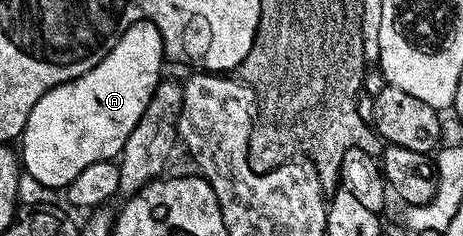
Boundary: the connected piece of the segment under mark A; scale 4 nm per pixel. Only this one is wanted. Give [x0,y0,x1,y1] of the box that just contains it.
[19,22,166,188]

